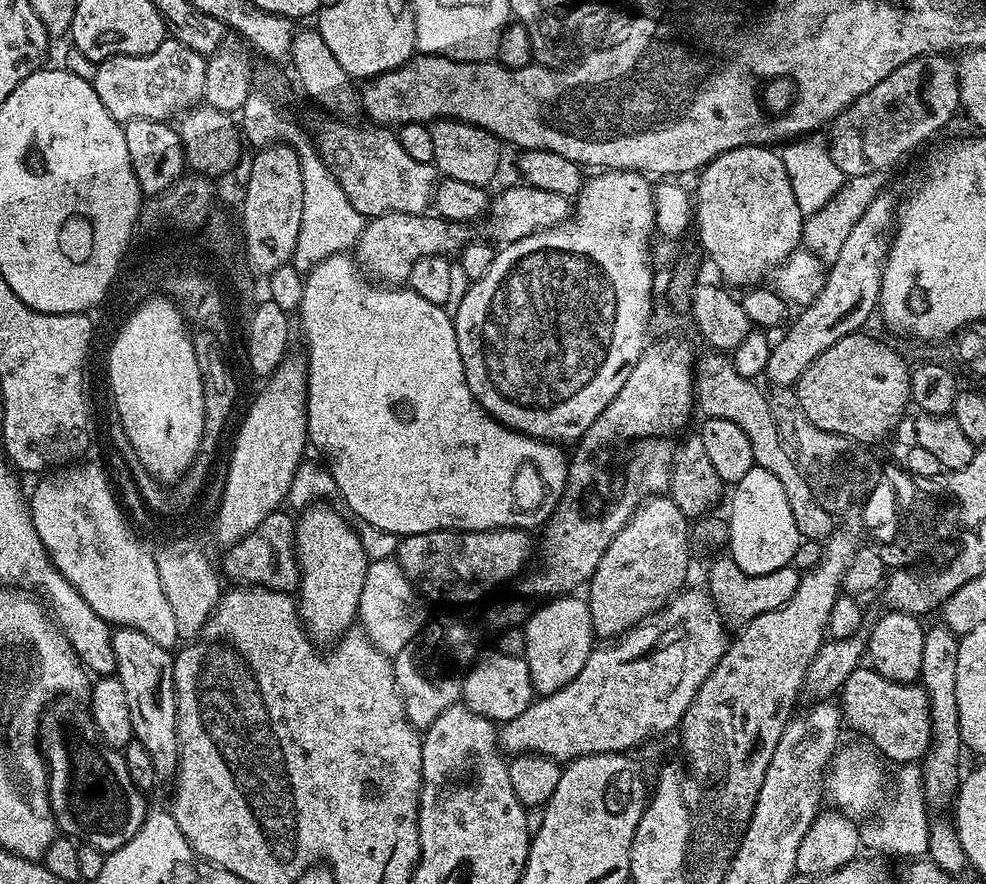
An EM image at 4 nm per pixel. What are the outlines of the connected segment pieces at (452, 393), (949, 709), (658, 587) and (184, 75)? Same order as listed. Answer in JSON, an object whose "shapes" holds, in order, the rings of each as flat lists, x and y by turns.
{"shapes":[[[348,254,331,256,322,262,318,262,303,277,303,280,304,285,300,288,300,328,304,331,305,338,308,339,308,352,306,351,308,362,308,439,311,447,313,449,316,447,324,455,322,457,323,463,332,475,332,481,336,484,338,496,344,499,345,506,343,505,343,507,349,513,352,511,357,516,357,521,369,524,370,526,378,526,378,530,386,530,390,534,403,538,410,535,426,534,427,532,485,532,491,528,523,528,525,530,533,530,532,528,536,527,536,529,539,529,541,525,551,518,552,511,556,509,556,504,562,498,564,487,568,481,569,457,566,455,566,452,560,449,563,447,559,443,539,440,536,436,527,436,524,432,516,432,514,429,497,422,493,416,489,416,483,408,477,405,476,400,470,394,470,386,466,382,462,358,458,354,456,326,453,317,445,312,441,305,434,302,426,302,426,298,414,294,411,288,407,286,374,286,373,281,360,271,360,265]],[[937,622,936,625,925,627,924,641,922,642,922,670,920,671,919,683,924,685,928,701,930,702,930,722,932,723,932,745,922,761,924,792,927,803,933,809,938,808,947,799,948,801,956,794,962,771,960,772,960,727,958,726,958,650,960,649,960,637,948,629,948,625]],[[667,494,649,496,637,505,632,516,618,530,618,534,614,534,610,546,606,546,606,554,602,554,586,585,593,633,597,637,604,636,600,638,615,638,663,608,677,590,685,587,684,579,688,576,688,544,690,545,689,517,684,516,678,506,674,506]],[[165,38,162,46,150,54,112,56,99,61,91,82,102,106,106,106,116,120,154,118,171,121,177,114,183,114,203,101,207,65,205,53,195,52,190,46,182,46,182,42]]]}

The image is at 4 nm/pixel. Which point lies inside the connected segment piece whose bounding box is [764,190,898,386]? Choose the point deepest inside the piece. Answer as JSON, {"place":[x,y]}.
{"place":[851,288]}

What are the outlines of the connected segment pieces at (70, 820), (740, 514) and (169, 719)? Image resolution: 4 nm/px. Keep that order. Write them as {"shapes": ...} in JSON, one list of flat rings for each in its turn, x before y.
{"shapes":[[[57,698,40,716,38,752,41,757,44,755,44,764,48,767,46,795,57,829,63,835,107,854,118,850,123,844,130,842,134,834,138,834,142,822,148,817,150,800,138,786,134,786,134,778,130,778,130,770,126,770,123,751,105,745,96,734,91,712,81,701,79,704,76,700,79,699]],[[752,468,734,485,736,512,727,513,727,551,734,558,738,570,748,576,761,576,787,569,793,563,795,552,802,543,794,514,790,510,790,498,782,490,782,482,770,474,770,470]],[[117,627,112,634,116,670,114,675,126,686,126,702,130,706,132,735,150,754,157,777,175,777,178,762,176,738,176,691,174,690,174,656,148,638,142,630]]]}

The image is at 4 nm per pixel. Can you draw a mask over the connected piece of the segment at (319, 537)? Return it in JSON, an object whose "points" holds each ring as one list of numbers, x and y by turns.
{"points":[[313,503,296,520,296,561,300,563,298,611,313,641,328,646,357,623,362,581,370,561,364,553,359,531,344,521,345,513,322,505]]}

